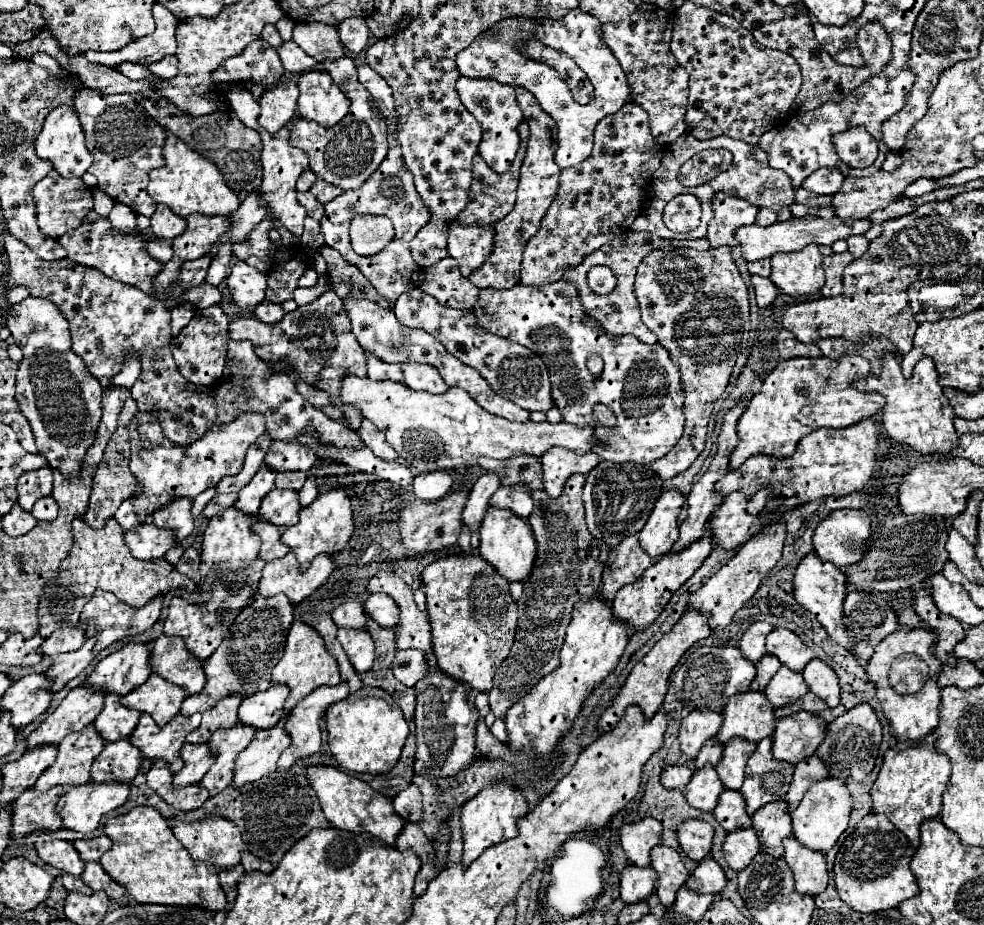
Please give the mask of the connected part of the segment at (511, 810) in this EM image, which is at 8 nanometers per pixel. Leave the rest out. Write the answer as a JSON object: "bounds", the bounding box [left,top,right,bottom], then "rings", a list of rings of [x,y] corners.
{"bounds":[460,781,528,867],"rings":[[[504,781],[496,787],[484,787],[474,799],[470,799],[460,811],[460,825],[462,825],[462,839],[464,839],[464,851],[462,851],[464,867],[476,861],[484,853],[484,849],[516,837],[518,835],[516,823],[526,813],[528,813],[528,803],[524,795],[518,789],[506,785]]]}

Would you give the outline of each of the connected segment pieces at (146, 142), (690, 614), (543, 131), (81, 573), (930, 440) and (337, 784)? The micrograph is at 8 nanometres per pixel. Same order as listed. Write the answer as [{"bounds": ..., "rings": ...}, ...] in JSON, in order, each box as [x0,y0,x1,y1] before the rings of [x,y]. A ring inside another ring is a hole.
[{"bounds":[74,87,164,217],"rings":[[[82,87],[76,93],[74,109],[86,135],[86,147],[94,155],[94,163],[88,171],[98,177],[98,187],[114,201],[128,205],[134,213],[150,217],[156,211],[156,203],[146,193],[148,171],[164,165],[164,127],[158,125],[130,95],[102,95],[100,91]]]},{"bounds":[600,609,712,733],"rings":[[[688,609],[680,621],[672,627],[672,631],[668,631],[658,643],[656,647],[652,647],[652,651],[636,663],[636,667],[632,669],[632,673],[628,675],[624,687],[620,689],[620,693],[616,695],[614,703],[610,709],[606,709],[606,713],[602,715],[600,719],[600,733],[602,731],[608,731],[612,725],[616,725],[622,717],[624,717],[624,711],[626,707],[632,703],[632,705],[638,705],[644,715],[654,715],[658,711],[658,707],[662,705],[664,697],[666,697],[666,691],[668,691],[668,679],[670,679],[670,673],[672,669],[676,667],[676,663],[680,661],[680,657],[700,639],[706,639],[708,635],[712,633],[710,625],[708,625],[708,613],[702,613],[702,611],[696,611],[696,609]]]},{"bounds":[468,87,560,289],"rings":[[[516,87],[516,97],[518,97],[518,105],[526,117],[526,123],[530,125],[530,141],[528,141],[528,151],[526,151],[526,159],[522,163],[520,169],[520,181],[518,181],[518,199],[514,209],[508,213],[508,217],[504,217],[502,221],[496,223],[496,245],[494,245],[494,253],[488,257],[488,261],[474,271],[468,279],[480,287],[492,287],[492,289],[510,289],[518,283],[518,275],[520,275],[520,263],[522,263],[522,251],[528,243],[528,239],[532,239],[532,235],[536,235],[536,231],[540,229],[540,219],[546,215],[552,199],[556,197],[558,191],[558,177],[560,177],[560,167],[554,161],[554,153],[556,153],[556,123],[554,119],[542,111],[542,107],[536,103],[536,97],[526,91],[524,87]]]},{"bounds":[38,519,196,639],"rings":[[[74,519],[72,533],[74,533],[74,545],[70,549],[70,555],[60,563],[60,573],[56,577],[56,583],[54,581],[48,583],[50,599],[38,601],[38,623],[40,623],[38,633],[44,639],[52,631],[56,631],[64,625],[76,625],[84,603],[88,603],[88,599],[92,599],[96,589],[114,593],[122,603],[126,603],[134,609],[142,607],[150,599],[160,597],[172,589],[186,589],[188,593],[196,591],[196,583],[190,581],[188,577],[180,575],[176,571],[176,567],[170,565],[168,561],[134,559],[122,537],[124,529],[114,519],[110,519],[104,529],[92,529],[84,521]]]},{"bounds":[854,355,960,455],"rings":[[[884,355],[882,363],[884,367],[878,379],[870,375],[868,379],[856,381],[854,387],[860,391],[876,391],[886,397],[886,407],[882,411],[882,423],[886,433],[894,441],[908,445],[910,449],[922,455],[948,455],[952,449],[956,449],[960,443],[958,433],[954,429],[956,413],[952,411],[948,399],[944,397],[942,387],[938,385],[938,371],[934,369],[932,359],[924,357],[916,365],[910,379],[902,375],[900,363],[896,361],[894,355]]]},{"bounds":[308,767,406,845],"rings":[[[308,767],[308,781],[314,787],[322,811],[334,829],[344,829],[350,833],[370,833],[386,845],[394,845],[396,837],[404,829],[406,821],[394,811],[392,799],[374,791],[368,783],[342,773],[336,767]]]}]

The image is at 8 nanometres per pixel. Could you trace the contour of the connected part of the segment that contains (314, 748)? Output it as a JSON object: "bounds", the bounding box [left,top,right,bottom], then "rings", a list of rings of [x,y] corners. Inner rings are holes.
{"bounds":[278,683,348,771],"rings":[[[340,683],[336,687],[318,687],[292,709],[292,713],[288,715],[288,719],[284,723],[284,731],[290,735],[292,743],[280,755],[278,769],[286,771],[298,759],[318,753],[320,743],[322,743],[318,721],[322,719],[328,705],[332,705],[340,699],[346,699],[346,697],[348,697],[346,683]]]}

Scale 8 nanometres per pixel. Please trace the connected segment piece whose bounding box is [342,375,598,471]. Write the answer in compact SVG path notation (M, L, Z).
M348 375L342 381L342 401L346 405L360 407L364 417L372 421L384 435L386 441L396 447L400 457L406 461L404 465L416 467L420 471L436 471L436 469L452 469L460 465L470 465L480 457L492 457L492 459L510 459L516 455L532 455L532 457L542 457L544 451L552 447L564 447L570 451L576 451L580 455L592 451L592 445L598 445L598 439L594 435L592 427L578 427L578 425L568 425L568 423L514 423L504 417L496 417L482 407L476 405L476 401L464 391L450 387L442 395L432 395L426 391L412 391L410 387L394 381L372 381L372 379L360 379L356 375Z

